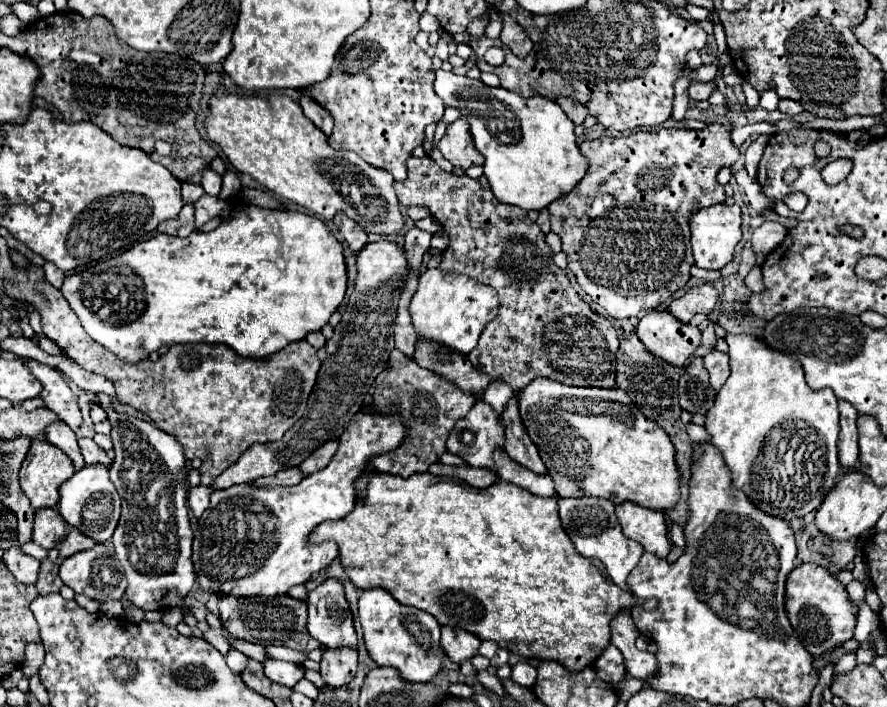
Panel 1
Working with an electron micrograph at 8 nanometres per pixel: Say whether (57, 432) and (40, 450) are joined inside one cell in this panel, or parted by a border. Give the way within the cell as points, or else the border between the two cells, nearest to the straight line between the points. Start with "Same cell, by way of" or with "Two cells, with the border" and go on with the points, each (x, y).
Two cells, with the border (43, 438), (50, 442), (50, 445), (56, 446), (62, 450), (62, 453), (67, 454), (70, 461), (73, 461), (76, 471)

